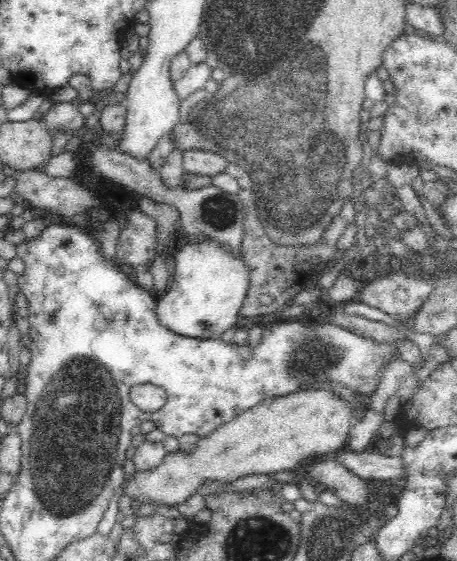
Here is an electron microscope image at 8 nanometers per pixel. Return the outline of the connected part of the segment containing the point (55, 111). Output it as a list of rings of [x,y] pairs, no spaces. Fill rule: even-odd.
[[[57,100],[43,113],[39,120],[45,121],[47,129],[52,134],[54,129],[65,129],[65,131],[82,131],[85,127],[85,117],[78,111],[77,104]]]

